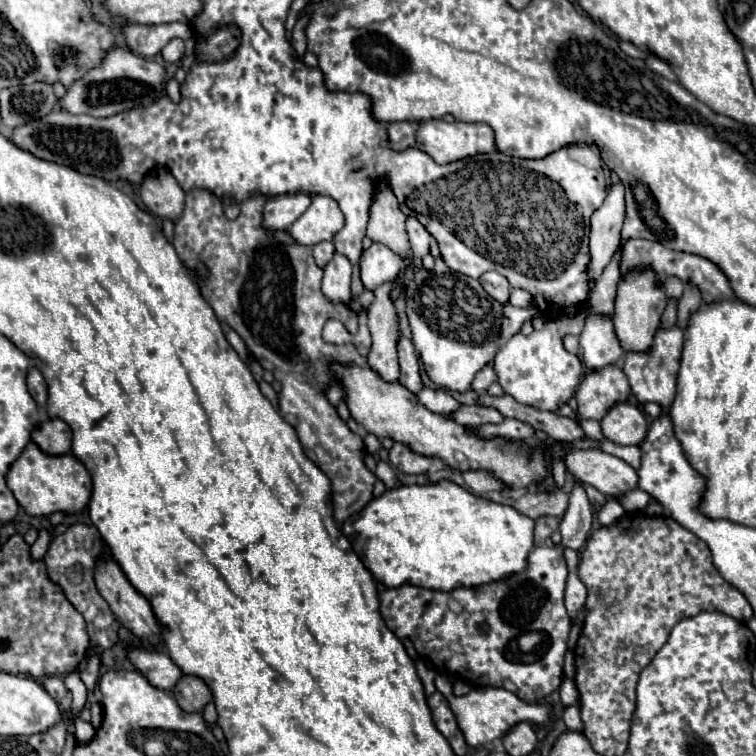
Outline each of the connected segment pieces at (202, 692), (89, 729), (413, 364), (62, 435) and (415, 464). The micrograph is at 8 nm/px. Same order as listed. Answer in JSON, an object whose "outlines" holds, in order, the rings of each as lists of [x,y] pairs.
{"outlines":[[[[181,676],[173,690],[173,698],[185,712],[201,712],[213,700],[209,686],[197,676]]],[[[83,720],[75,722],[75,738],[77,738],[77,742],[81,746],[87,744],[87,742],[91,742],[93,734],[95,734],[95,728],[91,726],[91,722],[83,722]]],[[[399,336],[397,340],[397,354],[399,354],[399,364],[401,364],[401,378],[399,382],[409,388],[411,392],[419,392],[423,388],[421,376],[419,376],[419,358],[415,354],[415,348],[409,338]]],[[[45,420],[33,432],[33,442],[39,446],[41,452],[49,456],[65,456],[69,454],[71,444],[69,426],[63,420]]],[[[391,446],[389,462],[403,474],[425,474],[431,466],[431,458],[417,456],[405,446]]]]}

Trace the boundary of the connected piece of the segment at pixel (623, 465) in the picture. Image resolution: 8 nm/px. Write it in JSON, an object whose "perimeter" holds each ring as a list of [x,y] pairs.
{"perimeter":[[[599,448],[571,450],[563,456],[567,470],[583,484],[595,486],[607,498],[619,500],[625,492],[637,488],[639,476],[635,468],[617,456],[605,454]]]}

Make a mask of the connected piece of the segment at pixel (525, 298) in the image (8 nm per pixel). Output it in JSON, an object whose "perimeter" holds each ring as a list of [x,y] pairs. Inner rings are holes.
{"perimeter":[[[513,290],[511,298],[509,298],[509,304],[519,306],[519,308],[527,308],[527,306],[531,306],[531,296],[525,290]]]}

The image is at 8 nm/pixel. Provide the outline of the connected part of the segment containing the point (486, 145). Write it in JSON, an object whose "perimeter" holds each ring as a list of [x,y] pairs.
{"perimeter":[[[423,120],[417,122],[417,134],[415,134],[415,148],[419,148],[421,152],[429,154],[437,164],[449,164],[467,156],[475,156],[481,152],[493,152],[495,150],[495,142],[493,142],[493,130],[487,124],[467,124],[467,122],[455,122],[449,124],[445,120]]]}

